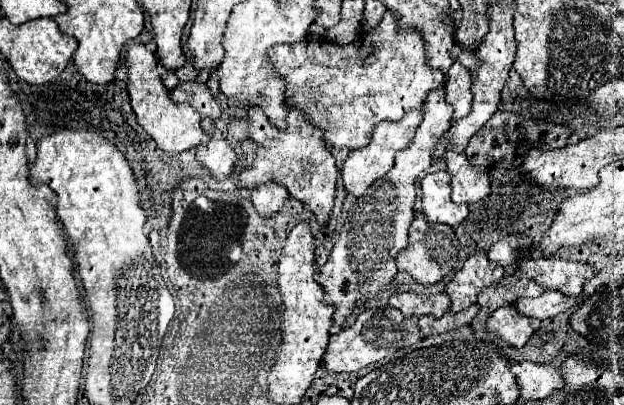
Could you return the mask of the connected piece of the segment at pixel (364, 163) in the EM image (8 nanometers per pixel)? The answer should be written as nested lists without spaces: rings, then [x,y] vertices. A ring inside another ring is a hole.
[[[409,111],[401,121],[395,121],[395,123],[383,121],[383,123],[379,123],[373,129],[373,137],[371,137],[369,145],[363,147],[363,149],[351,151],[349,157],[345,159],[343,167],[341,167],[341,181],[343,181],[343,187],[347,189],[347,193],[351,193],[353,197],[361,197],[375,179],[379,179],[381,175],[385,175],[391,169],[391,165],[393,165],[395,153],[399,149],[407,147],[407,141],[413,139],[415,129],[419,127],[421,119],[423,119],[421,111]]]

